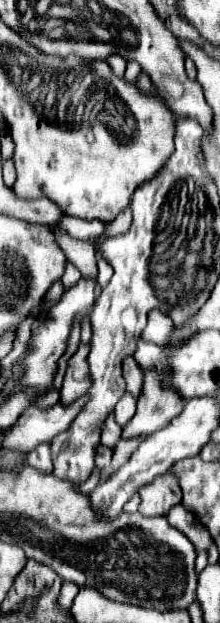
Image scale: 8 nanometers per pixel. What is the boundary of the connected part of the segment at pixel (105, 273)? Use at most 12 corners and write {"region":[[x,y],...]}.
{"region":[[98,260],[98,284],[104,288],[112,276],[110,264]]}

